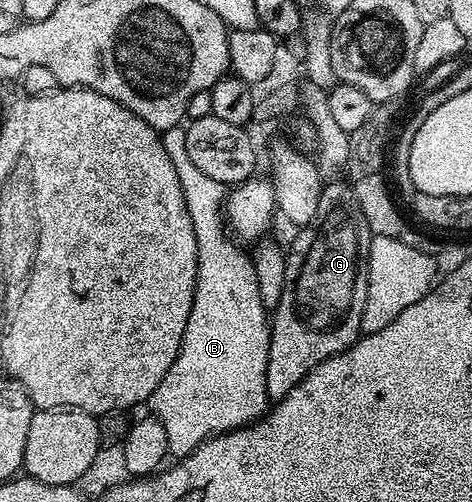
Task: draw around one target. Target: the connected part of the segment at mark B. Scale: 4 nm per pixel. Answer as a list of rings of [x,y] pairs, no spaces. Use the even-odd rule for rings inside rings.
[[[179,124],[161,131],[161,136],[164,152],[168,152],[168,160],[172,160],[176,176],[180,179],[188,216],[192,216],[192,232],[196,232],[198,253],[198,279],[180,352],[148,400],[148,406],[154,409],[151,410],[153,417],[158,418],[160,424],[164,424],[164,432],[168,432],[170,454],[180,459],[187,458],[201,442],[217,434],[239,430],[241,426],[257,422],[265,415],[268,409],[266,365],[270,359],[270,322],[268,311],[260,300],[260,288],[251,255],[241,250],[242,246],[232,237],[224,217],[228,187],[220,180],[212,180],[212,176],[207,176],[189,158],[185,125]]]

